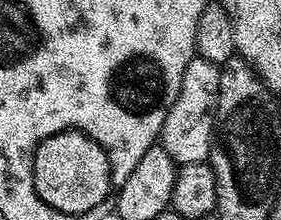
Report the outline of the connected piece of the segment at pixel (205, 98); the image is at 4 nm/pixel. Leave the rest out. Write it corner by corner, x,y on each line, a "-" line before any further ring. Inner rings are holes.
194,56
183,77
181,90
175,103
169,108
167,119
161,128
159,144
167,150
180,166
208,162
209,154
215,148
215,121
213,112
217,109
217,96
221,93
222,70
213,61

